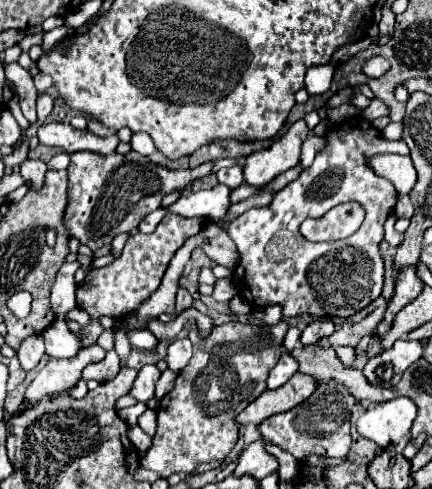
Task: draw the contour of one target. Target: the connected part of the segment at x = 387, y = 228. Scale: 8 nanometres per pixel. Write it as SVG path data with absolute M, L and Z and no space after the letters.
M392 213L384 224L384 240L390 245L391 248L396 248L404 240L404 235L397 232L394 228L396 220L398 220L397 215Z

